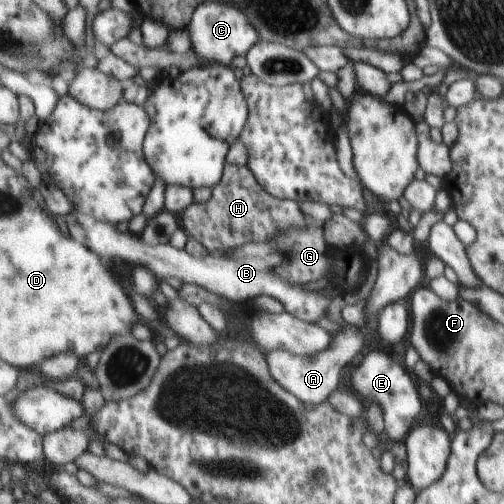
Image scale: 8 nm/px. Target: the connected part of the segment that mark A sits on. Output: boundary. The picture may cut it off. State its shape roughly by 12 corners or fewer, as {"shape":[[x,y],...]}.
{"shape":[[341,329],[310,356],[265,351],[275,382],[306,405],[326,403],[365,338]]}

